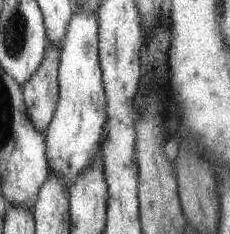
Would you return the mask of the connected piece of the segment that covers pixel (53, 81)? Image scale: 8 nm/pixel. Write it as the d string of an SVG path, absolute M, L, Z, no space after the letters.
M48 45L41 66L37 67L35 74L29 78L29 82L25 82L23 88L27 114L33 126L41 132L46 131L58 104L60 56L59 46Z

